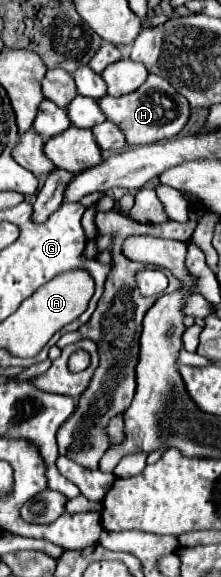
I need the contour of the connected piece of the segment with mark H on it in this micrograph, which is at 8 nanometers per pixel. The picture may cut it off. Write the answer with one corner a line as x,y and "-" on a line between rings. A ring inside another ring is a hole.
149,75
143,87
139,87
139,91
135,93
127,93
123,97
105,95
103,99
97,99
97,103
105,117
125,133
127,145
149,145
167,141
187,125
191,115
187,99
183,99
183,95
179,95
171,87
171,83
167,83
167,79
159,75

